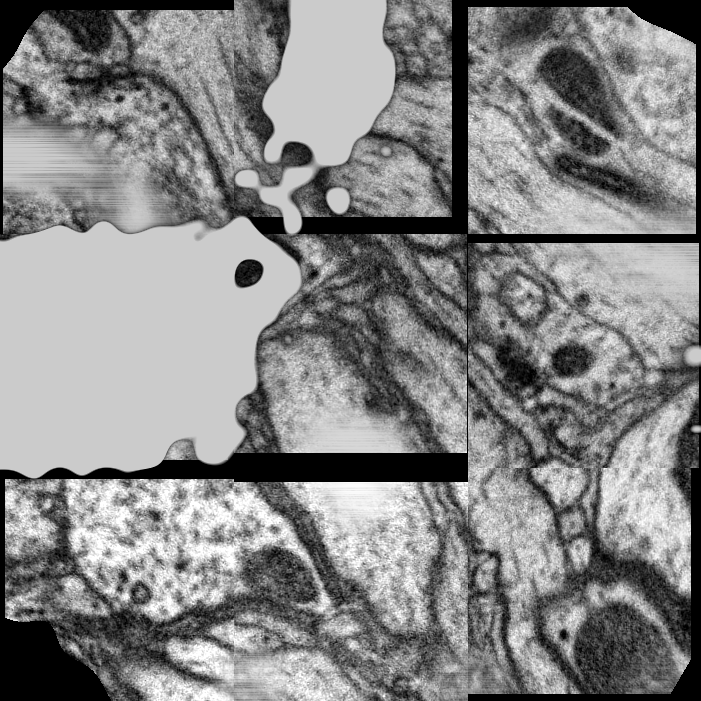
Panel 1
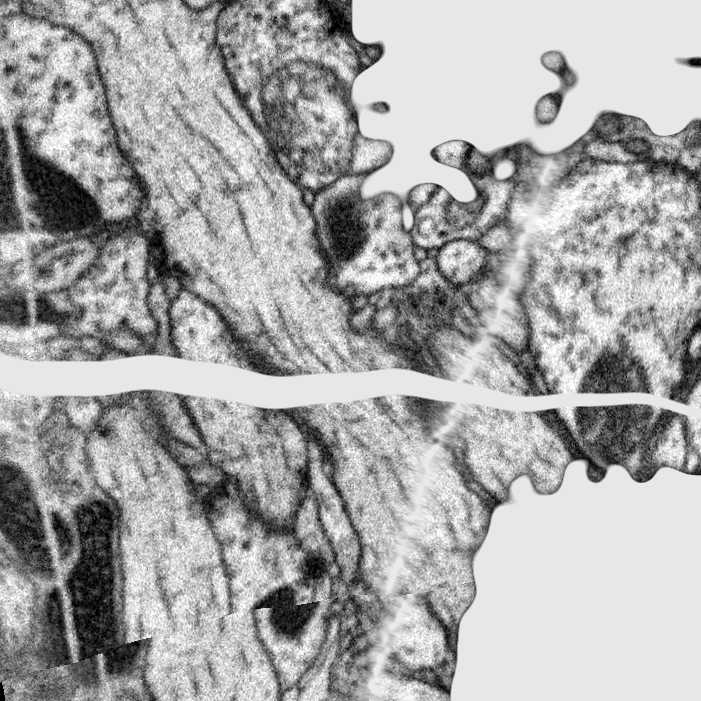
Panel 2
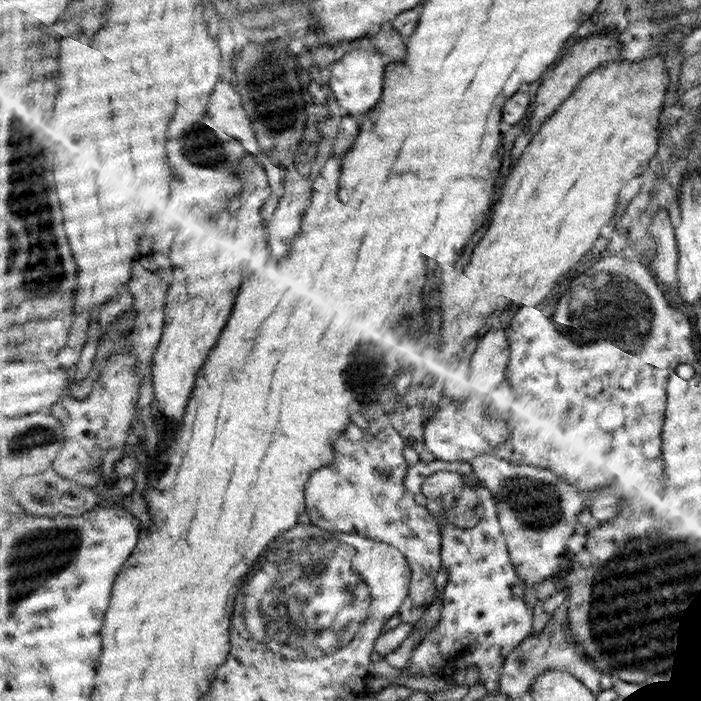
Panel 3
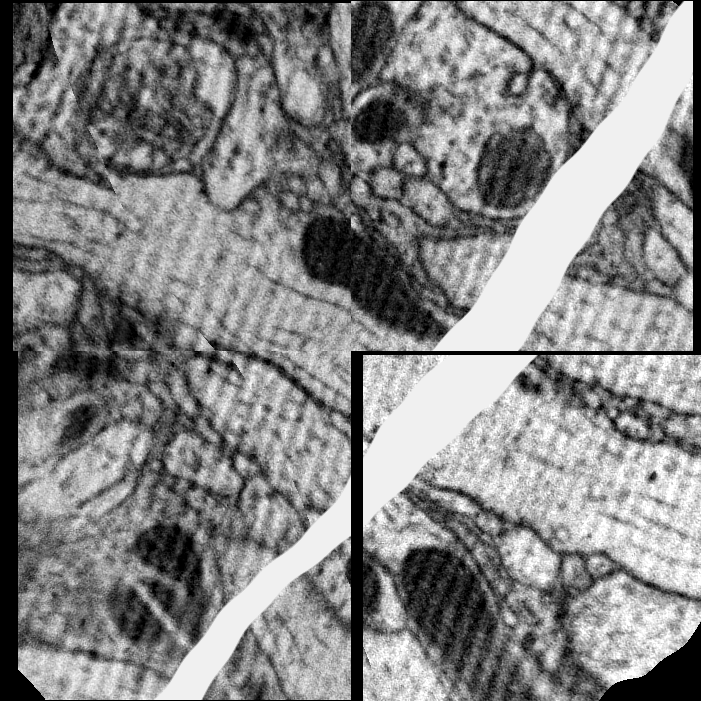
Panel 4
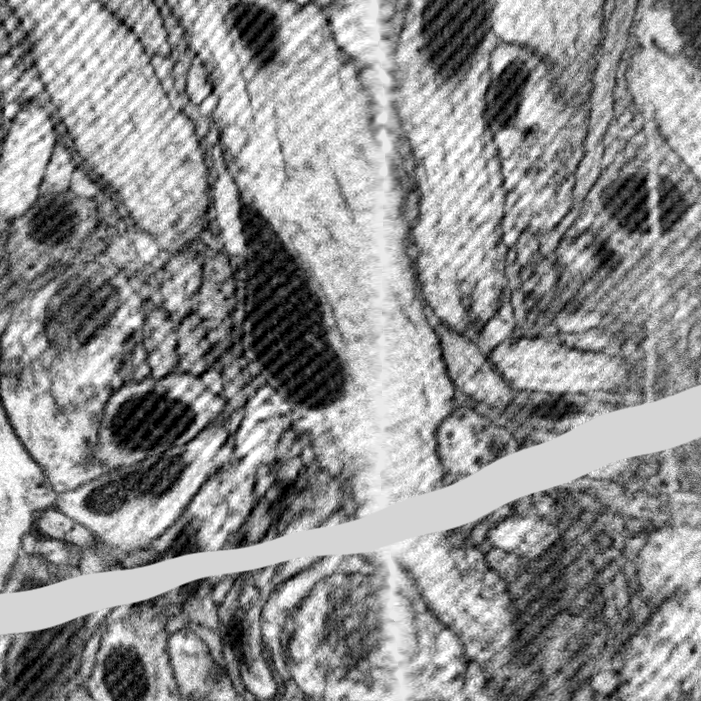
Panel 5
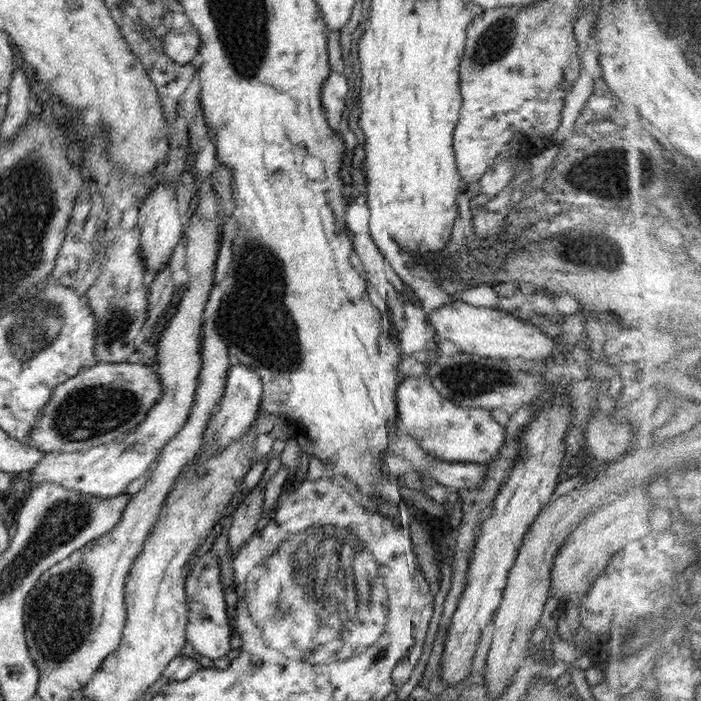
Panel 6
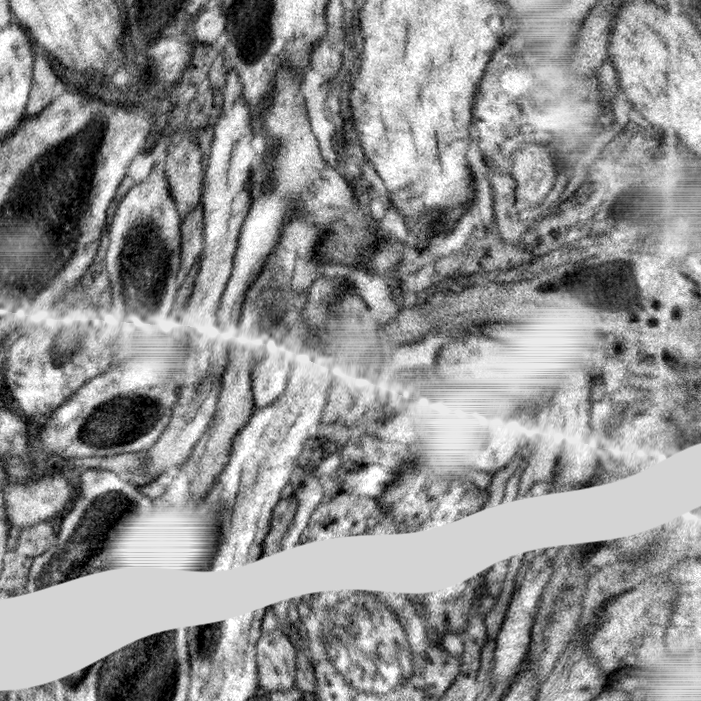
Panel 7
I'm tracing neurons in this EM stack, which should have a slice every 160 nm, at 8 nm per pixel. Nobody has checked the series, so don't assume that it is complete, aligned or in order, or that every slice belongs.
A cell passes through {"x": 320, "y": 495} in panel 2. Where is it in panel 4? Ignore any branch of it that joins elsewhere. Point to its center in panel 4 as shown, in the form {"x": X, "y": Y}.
{"x": 458, "y": 503}

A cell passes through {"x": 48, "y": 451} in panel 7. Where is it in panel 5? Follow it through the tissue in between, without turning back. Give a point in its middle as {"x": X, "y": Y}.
{"x": 148, "y": 418}

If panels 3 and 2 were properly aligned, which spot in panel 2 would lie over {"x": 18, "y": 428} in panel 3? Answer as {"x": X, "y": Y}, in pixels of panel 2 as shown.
{"x": 49, "y": 332}

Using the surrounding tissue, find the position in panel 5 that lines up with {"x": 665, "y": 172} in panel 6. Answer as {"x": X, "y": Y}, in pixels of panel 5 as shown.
{"x": 683, "y": 192}

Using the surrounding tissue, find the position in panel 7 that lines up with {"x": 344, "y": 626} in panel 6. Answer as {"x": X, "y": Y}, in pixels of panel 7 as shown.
{"x": 389, "y": 676}

